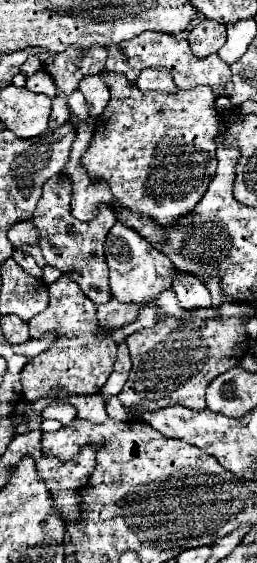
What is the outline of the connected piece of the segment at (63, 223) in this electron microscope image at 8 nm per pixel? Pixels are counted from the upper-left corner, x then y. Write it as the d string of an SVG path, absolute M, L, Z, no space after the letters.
M58 174L44 184L44 194L32 216L32 224L40 232L40 250L46 262L58 268L64 276L70 276L70 280L74 280L94 304L106 304L110 300L110 286L108 264L104 256L104 240L108 230L114 226L116 218L110 212L110 208L100 206L94 222L80 222L70 214L70 196L72 184L64 174Z

